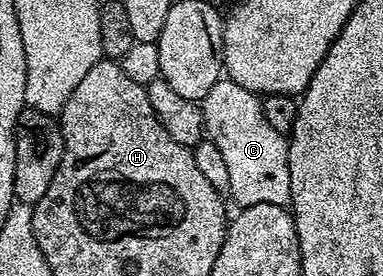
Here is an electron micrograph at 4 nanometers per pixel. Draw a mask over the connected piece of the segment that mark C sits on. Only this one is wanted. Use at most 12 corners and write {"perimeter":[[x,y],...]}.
{"perimeter":[[219,78],[200,103],[229,199],[287,207],[287,137],[258,93]]}

